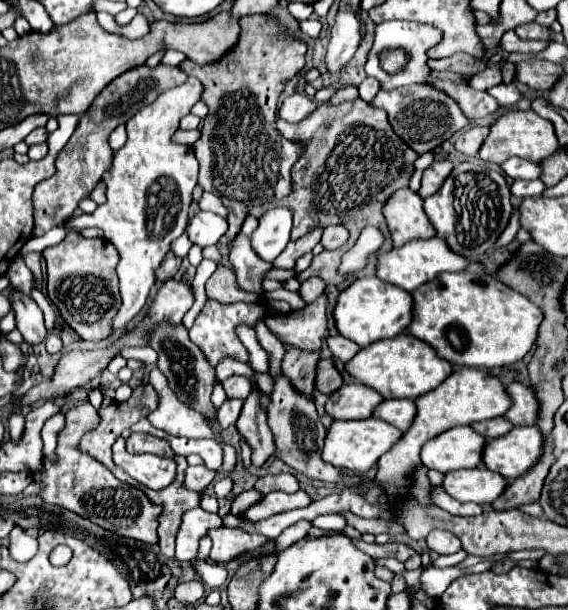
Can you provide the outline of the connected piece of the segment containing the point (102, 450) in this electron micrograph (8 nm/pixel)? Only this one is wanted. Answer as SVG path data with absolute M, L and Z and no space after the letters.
M147 383L133 389L133 393L127 403L123 405L123 403L111 403L111 405L107 405L107 407L103 407L101 411L99 411L99 415L101 415L101 423L99 423L99 427L95 429L95 431L91 431L91 433L87 433L87 435L83 435L83 439L81 439L81 451L85 451L85 453L89 453L91 457L95 457L97 461L101 461L115 477L119 477L121 481L127 481L127 483L131 483L131 477L125 473L125 471L121 471L121 467L117 467L115 463L113 463L113 457L111 457L111 447L113 447L113 443L117 441L117 437L121 437L121 433L123 433L123 429L125 427L131 427L133 423L137 423L139 419L145 419L151 411L155 411L157 409L159 400L158 395L153 391L153 387L151 387L151 383Z

